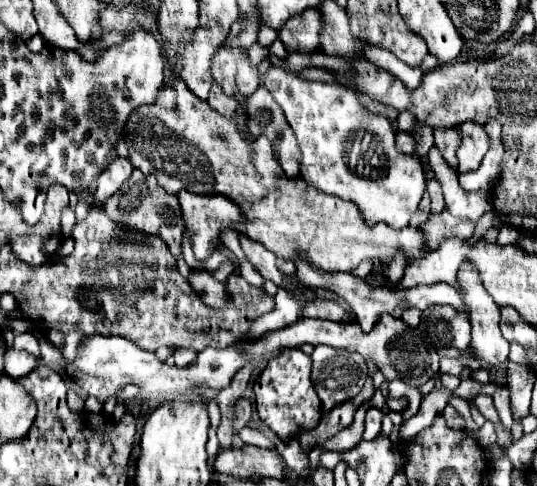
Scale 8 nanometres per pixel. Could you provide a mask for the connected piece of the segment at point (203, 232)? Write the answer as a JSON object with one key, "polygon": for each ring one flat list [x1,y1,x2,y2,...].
{"polygon":[[180,190,178,192,178,202,180,202,182,220,184,220,186,234,190,238,194,256,200,262,206,260,214,252,214,242,218,242,218,234,220,234,222,226,232,228,236,224,244,224,246,222,246,218,240,212,240,208,234,202,230,202,226,196,200,196,200,194,192,194,192,192]]}

